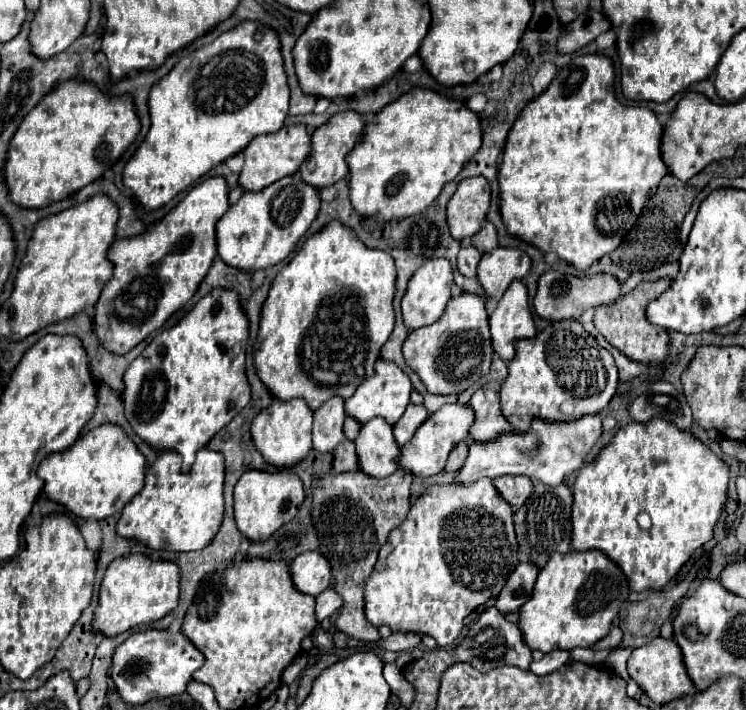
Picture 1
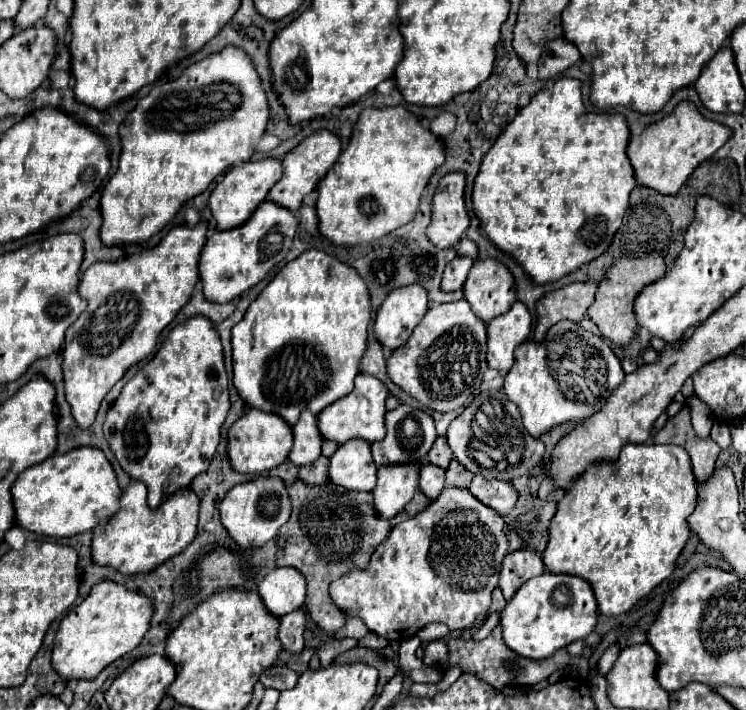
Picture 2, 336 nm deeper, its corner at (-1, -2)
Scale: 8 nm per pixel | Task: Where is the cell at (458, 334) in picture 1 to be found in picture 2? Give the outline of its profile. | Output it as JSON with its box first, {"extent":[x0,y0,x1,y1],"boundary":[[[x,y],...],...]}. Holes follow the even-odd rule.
{"extent":[388,299,486,413],"boundary":[[[466,299],[430,307],[408,343],[388,359],[388,377],[424,407],[442,413],[466,407],[480,391],[486,369],[486,323],[470,311]]]}

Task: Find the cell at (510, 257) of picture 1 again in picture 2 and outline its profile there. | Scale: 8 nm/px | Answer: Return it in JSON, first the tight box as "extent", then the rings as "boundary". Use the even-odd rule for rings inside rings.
{"extent":[464,259,516,323],"boundary":[[[480,259],[464,283],[464,299],[472,305],[472,311],[488,323],[496,315],[506,313],[516,301],[514,277],[502,261]]]}

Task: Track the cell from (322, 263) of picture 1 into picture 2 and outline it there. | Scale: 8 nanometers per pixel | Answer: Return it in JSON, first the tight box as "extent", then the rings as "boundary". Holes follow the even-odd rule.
{"extent":[232,249,370,425],"boundary":[[[322,249],[304,251],[276,273],[266,289],[252,301],[244,319],[232,329],[232,381],[240,397],[250,407],[282,415],[288,425],[294,425],[304,409],[318,415],[354,389],[354,379],[360,373],[358,363],[368,347],[370,317],[370,291],[366,291],[366,283],[358,271]]]}

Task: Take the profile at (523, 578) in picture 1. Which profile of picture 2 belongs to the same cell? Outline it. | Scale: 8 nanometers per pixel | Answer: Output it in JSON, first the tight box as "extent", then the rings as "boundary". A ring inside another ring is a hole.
{"extent":[500,549,544,601],"boundary":[[[518,549],[508,553],[506,559],[502,561],[502,573],[500,573],[500,589],[504,593],[504,599],[510,601],[512,595],[520,589],[520,585],[542,573],[544,573],[544,563],[536,551]]]}

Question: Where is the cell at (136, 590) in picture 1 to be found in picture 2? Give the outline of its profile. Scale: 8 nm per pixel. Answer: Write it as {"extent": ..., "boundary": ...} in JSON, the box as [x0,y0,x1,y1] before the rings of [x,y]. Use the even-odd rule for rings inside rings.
{"extent":[52,579,154,681],"boundary":[[[110,579],[100,581],[92,587],[90,595],[62,619],[54,641],[52,667],[68,681],[96,677],[106,665],[140,645],[150,629],[154,611],[154,601],[144,593]]]}

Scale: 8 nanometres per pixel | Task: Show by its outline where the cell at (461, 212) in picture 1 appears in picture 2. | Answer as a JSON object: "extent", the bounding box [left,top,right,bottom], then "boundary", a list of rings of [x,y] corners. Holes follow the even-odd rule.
{"extent":[426,173,470,247],"boundary":[[[448,173],[436,193],[432,205],[432,221],[426,229],[428,239],[440,247],[454,247],[470,227],[470,215],[464,201],[466,175],[464,173]]]}

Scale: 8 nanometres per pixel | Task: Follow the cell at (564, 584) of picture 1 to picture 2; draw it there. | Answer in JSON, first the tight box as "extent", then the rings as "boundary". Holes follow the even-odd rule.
{"extent":[500,573,598,659],"boundary":[[[542,573],[524,583],[500,613],[504,643],[522,657],[546,659],[572,641],[588,637],[598,623],[598,603],[590,583],[574,575]]]}

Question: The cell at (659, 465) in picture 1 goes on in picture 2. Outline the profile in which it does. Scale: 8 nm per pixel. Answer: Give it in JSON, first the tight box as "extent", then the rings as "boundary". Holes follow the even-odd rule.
{"extent":[542,445,698,613],"boundary":[[[624,445],[618,459],[588,465],[586,471],[558,501],[558,511],[550,523],[550,541],[542,557],[544,565],[550,573],[578,575],[590,581],[600,613],[626,613],[634,603],[638,603],[666,577],[672,575],[676,559],[690,537],[686,519],[694,513],[696,503],[698,483],[688,451],[678,445]]]}

